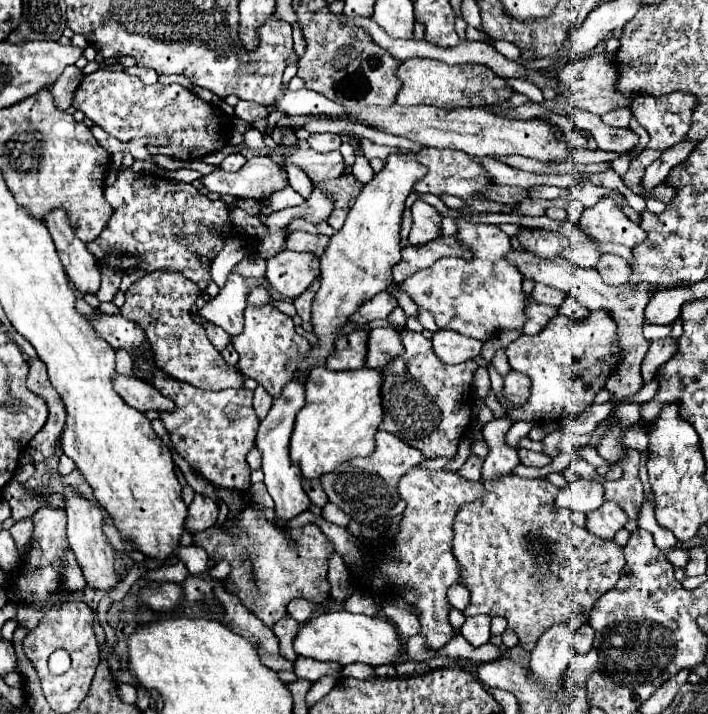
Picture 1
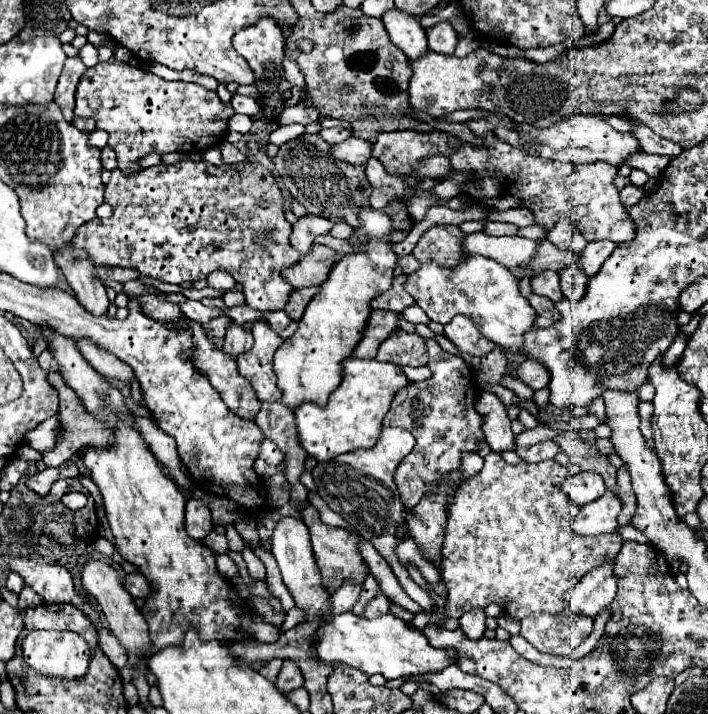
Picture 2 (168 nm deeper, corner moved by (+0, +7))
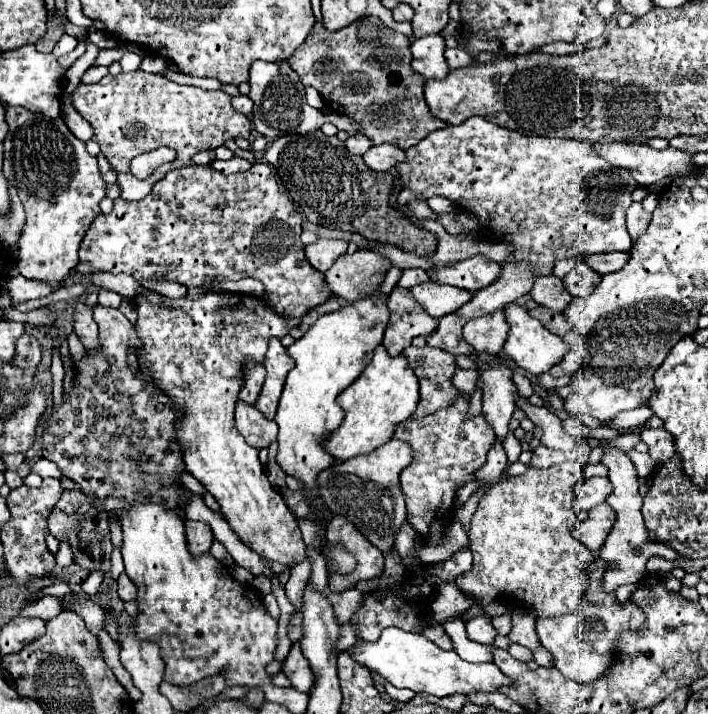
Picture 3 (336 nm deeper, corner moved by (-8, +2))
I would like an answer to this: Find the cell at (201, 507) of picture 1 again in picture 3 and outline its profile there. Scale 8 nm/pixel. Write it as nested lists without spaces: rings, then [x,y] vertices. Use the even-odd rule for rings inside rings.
[[[186,520],[184,530],[186,530],[186,540],[188,540],[188,550],[192,552],[192,556],[202,556],[210,550],[214,536],[208,524]]]

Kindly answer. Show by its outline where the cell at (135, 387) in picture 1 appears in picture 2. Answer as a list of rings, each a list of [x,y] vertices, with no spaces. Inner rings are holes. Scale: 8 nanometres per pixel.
[[[80,339],[80,341],[78,341],[78,347],[80,347],[84,359],[86,359],[98,373],[102,373],[104,377],[118,379],[118,381],[122,381],[122,383],[134,381],[134,371],[132,371],[132,367],[128,367],[124,361],[120,361],[120,359],[114,357],[112,353],[96,347],[96,345],[90,343],[88,339]]]

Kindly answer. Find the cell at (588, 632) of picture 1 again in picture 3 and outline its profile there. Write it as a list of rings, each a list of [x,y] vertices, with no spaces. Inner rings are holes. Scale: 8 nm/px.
[[[600,558],[588,562],[588,588],[582,592],[580,608],[576,608],[576,612],[554,618],[538,618],[536,622],[540,644],[554,656],[554,666],[566,678],[580,684],[598,680],[598,676],[608,672],[618,656],[618,642],[624,632],[642,632],[646,628],[646,616],[640,606],[632,602],[618,602],[614,594],[602,590],[604,568],[608,568],[608,564]]]

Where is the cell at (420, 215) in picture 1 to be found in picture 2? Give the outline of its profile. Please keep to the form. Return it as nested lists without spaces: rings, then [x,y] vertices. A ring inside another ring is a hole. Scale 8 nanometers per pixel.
[[[434,225],[426,229],[414,247],[414,255],[420,263],[438,261],[440,265],[458,263],[466,253],[460,247],[460,227],[454,225]]]

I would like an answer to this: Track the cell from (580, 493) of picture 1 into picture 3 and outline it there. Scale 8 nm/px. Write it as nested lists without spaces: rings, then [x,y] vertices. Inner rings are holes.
[[[590,478],[580,482],[574,492],[580,508],[588,512],[590,508],[606,502],[606,498],[612,494],[612,484],[608,478]]]

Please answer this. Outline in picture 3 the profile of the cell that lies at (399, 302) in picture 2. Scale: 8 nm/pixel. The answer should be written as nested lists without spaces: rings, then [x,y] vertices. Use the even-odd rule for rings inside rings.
[[[432,280],[410,288],[410,292],[420,302],[420,306],[434,318],[442,318],[450,312],[456,312],[460,306],[472,300],[472,294],[468,290],[446,286],[446,284],[436,284]]]

